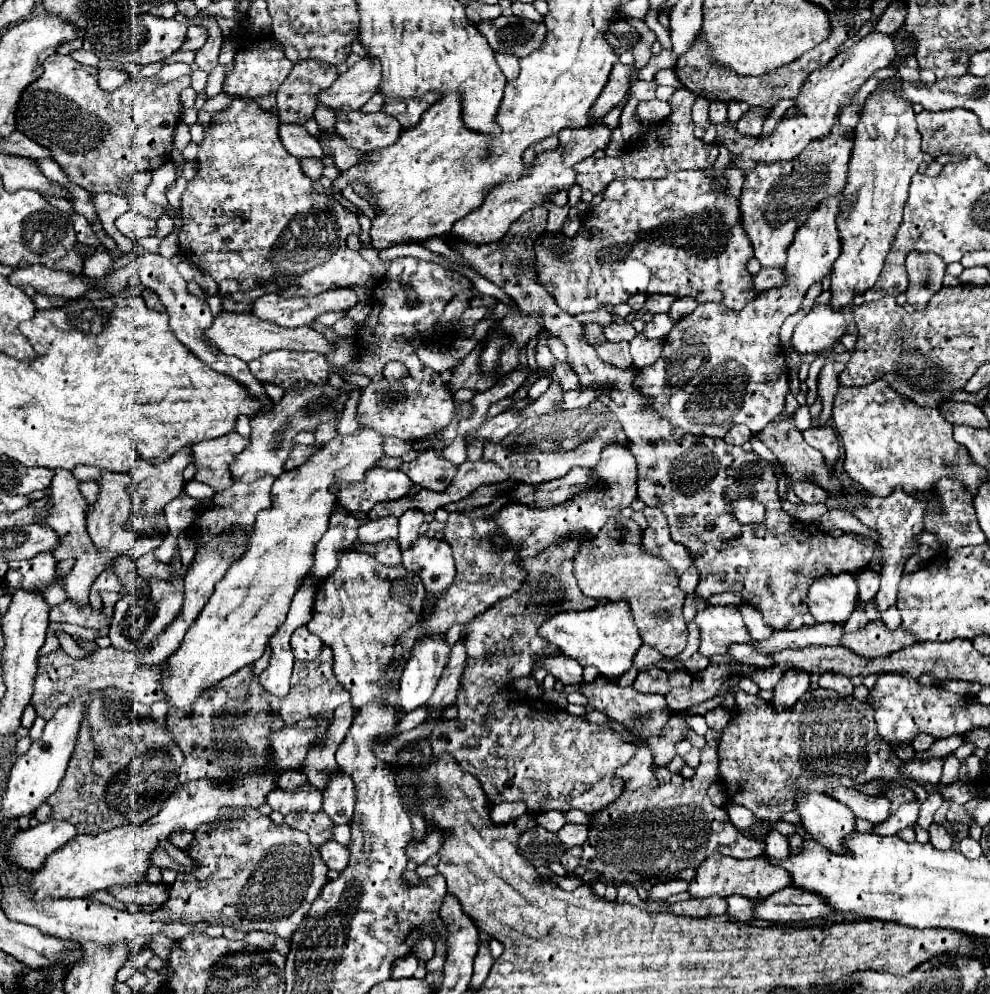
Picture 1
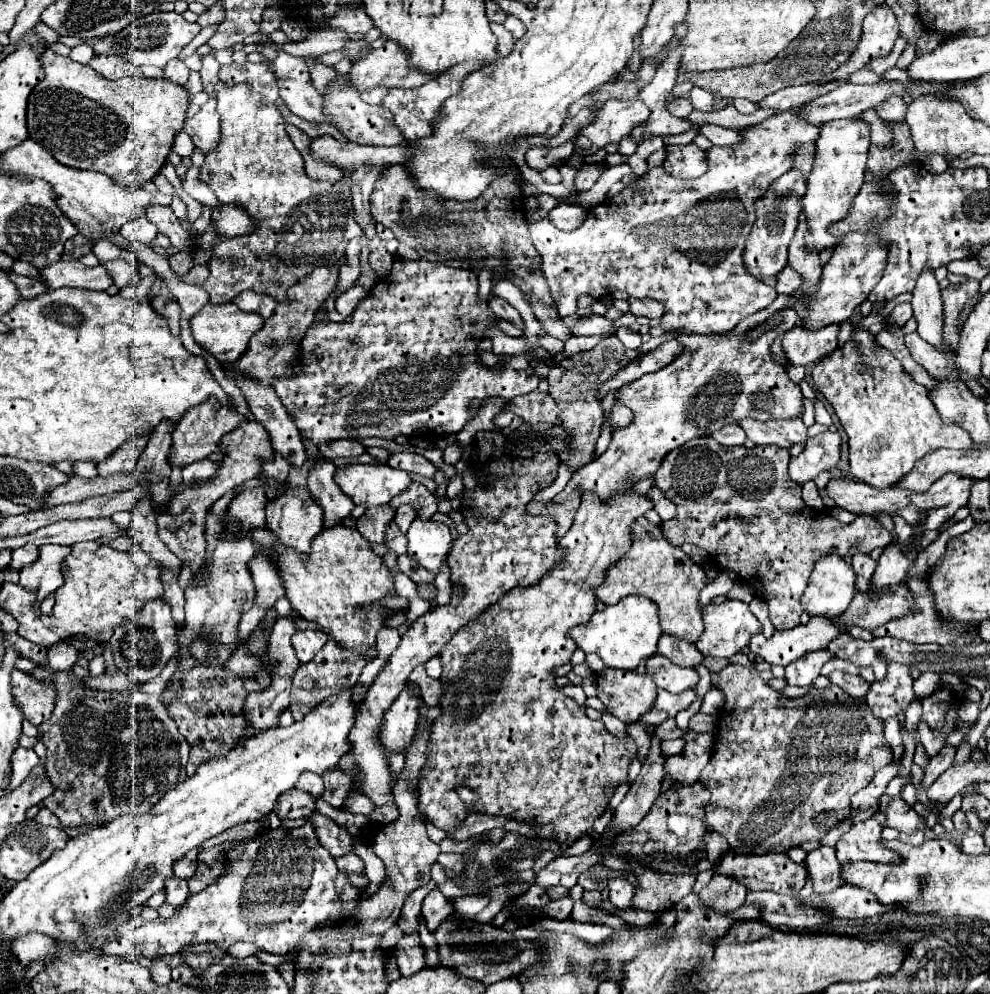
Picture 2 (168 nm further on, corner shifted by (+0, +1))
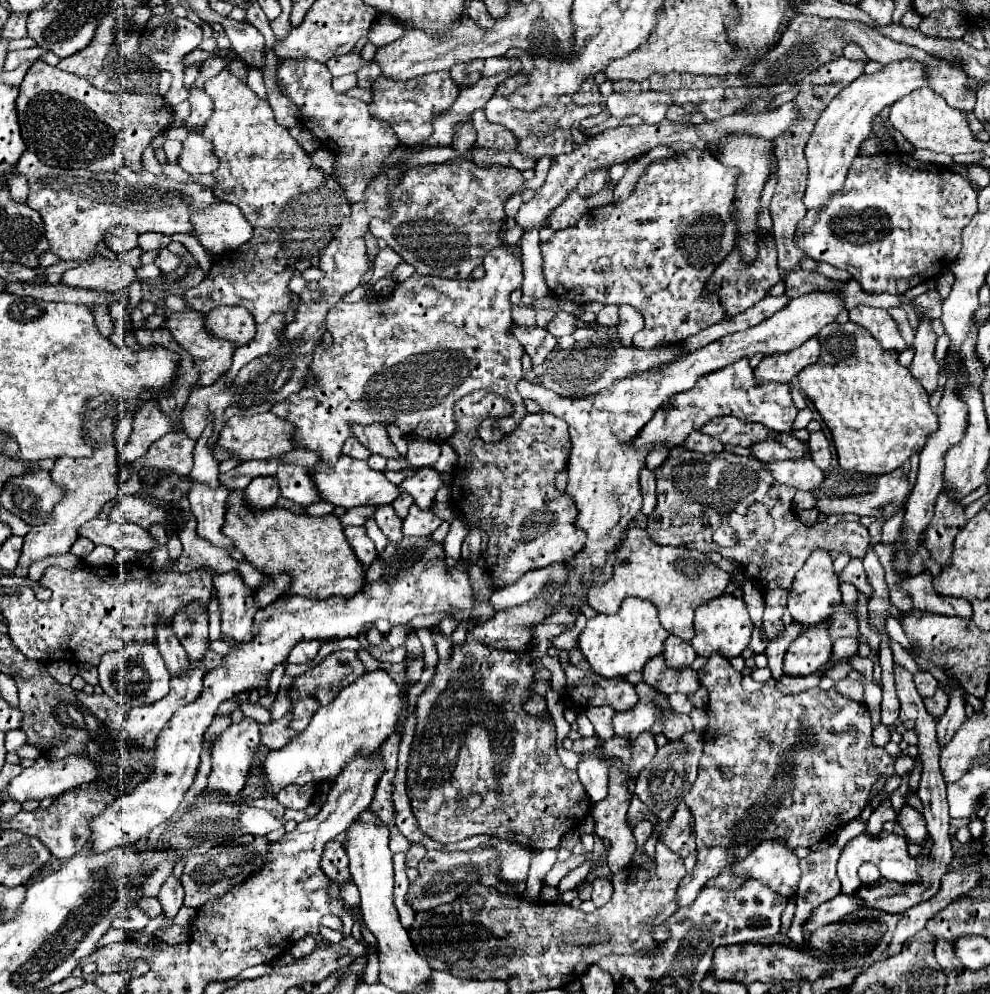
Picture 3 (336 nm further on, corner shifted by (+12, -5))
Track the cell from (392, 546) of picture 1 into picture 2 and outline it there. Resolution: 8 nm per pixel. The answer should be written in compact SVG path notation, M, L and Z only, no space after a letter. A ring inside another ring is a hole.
M393 521L387 525L387 531L385 531L385 547L395 551L397 555L407 553L407 537L399 531L399 527L395 527Z

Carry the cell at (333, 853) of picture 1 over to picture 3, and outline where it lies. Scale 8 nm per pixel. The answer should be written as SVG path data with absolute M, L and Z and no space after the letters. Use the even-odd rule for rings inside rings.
M347 885L347 889L341 889L341 897L349 907L357 907L359 905L359 891L355 889L355 885Z

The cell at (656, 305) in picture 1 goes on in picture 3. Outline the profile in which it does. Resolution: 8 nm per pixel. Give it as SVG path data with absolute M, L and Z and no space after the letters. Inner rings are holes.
M605 305L599 313L597 313L597 319L595 319L599 325L603 327L613 327L619 323L619 311L615 305Z

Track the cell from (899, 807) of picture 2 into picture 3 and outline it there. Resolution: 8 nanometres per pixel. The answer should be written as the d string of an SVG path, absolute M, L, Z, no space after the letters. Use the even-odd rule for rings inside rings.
M909 805L903 807L903 813L899 815L899 825L903 827L905 837L907 837L909 843L921 845L921 843L927 841L927 837L929 837L929 831L927 831L927 827L925 827L925 817L923 817L923 813L917 811L917 809L913 809L913 807L909 807Z

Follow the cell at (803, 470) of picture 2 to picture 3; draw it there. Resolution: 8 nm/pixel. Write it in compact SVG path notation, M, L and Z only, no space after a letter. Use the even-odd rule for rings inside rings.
M779 433L777 437L769 437L751 445L751 455L761 461L795 459L801 457L803 453L805 453L805 443L789 433Z

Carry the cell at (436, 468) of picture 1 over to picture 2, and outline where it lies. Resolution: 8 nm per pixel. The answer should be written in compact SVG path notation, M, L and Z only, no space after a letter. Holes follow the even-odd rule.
M415 451L391 453L387 465L389 465L389 467L395 467L395 469L409 471L409 473L419 473L419 475L429 477L429 479L433 479L435 473L437 473L437 467L435 467L431 461L427 461L421 453L415 453Z

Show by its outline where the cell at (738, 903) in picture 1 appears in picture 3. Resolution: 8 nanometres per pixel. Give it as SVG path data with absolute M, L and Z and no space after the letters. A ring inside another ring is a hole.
M841 893L839 897L833 897L831 901L819 905L819 909L815 909L815 913L811 913L811 917L807 919L807 923L803 925L803 933L809 935L809 933L813 933L815 929L819 929L823 925L837 923L845 915L855 913L861 907L863 907L863 901L859 897L855 897L855 895L843 895Z

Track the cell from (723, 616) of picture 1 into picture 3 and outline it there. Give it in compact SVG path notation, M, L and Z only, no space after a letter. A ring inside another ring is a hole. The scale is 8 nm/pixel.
M723 595L707 601L695 611L695 637L691 639L691 645L701 657L709 657L713 651L719 651L725 653L725 657L733 659L739 657L749 647L751 633L753 633L753 621L749 619L745 601L733 595Z

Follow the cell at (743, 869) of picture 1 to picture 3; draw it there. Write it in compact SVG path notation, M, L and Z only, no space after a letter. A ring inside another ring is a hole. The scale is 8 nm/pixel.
M771 839L759 841L753 851L753 877L783 893L783 897L795 897L795 885L799 883L799 857L785 845L785 841Z

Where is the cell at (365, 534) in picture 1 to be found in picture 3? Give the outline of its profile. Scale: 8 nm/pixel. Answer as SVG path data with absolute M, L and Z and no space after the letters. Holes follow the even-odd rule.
M401 491L401 495L393 501L393 507L399 513L399 517L407 517L411 505L413 505L413 497L409 493L405 493L405 491Z

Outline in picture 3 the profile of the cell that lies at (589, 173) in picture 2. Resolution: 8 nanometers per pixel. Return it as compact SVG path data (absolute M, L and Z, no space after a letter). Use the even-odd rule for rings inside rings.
M575 191L575 193L571 193L571 197L567 197L567 201L563 205L559 205L559 209L555 209L555 213L551 213L549 227L553 231L567 229L567 227L575 225L579 221L579 217L583 217L583 213L587 213L587 205L581 205L581 197Z

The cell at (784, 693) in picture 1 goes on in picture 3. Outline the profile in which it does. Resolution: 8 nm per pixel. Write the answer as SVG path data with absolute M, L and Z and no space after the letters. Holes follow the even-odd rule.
M829 623L805 627L803 633L791 643L785 655L787 675L811 675L825 665L833 655L833 641L829 637Z

